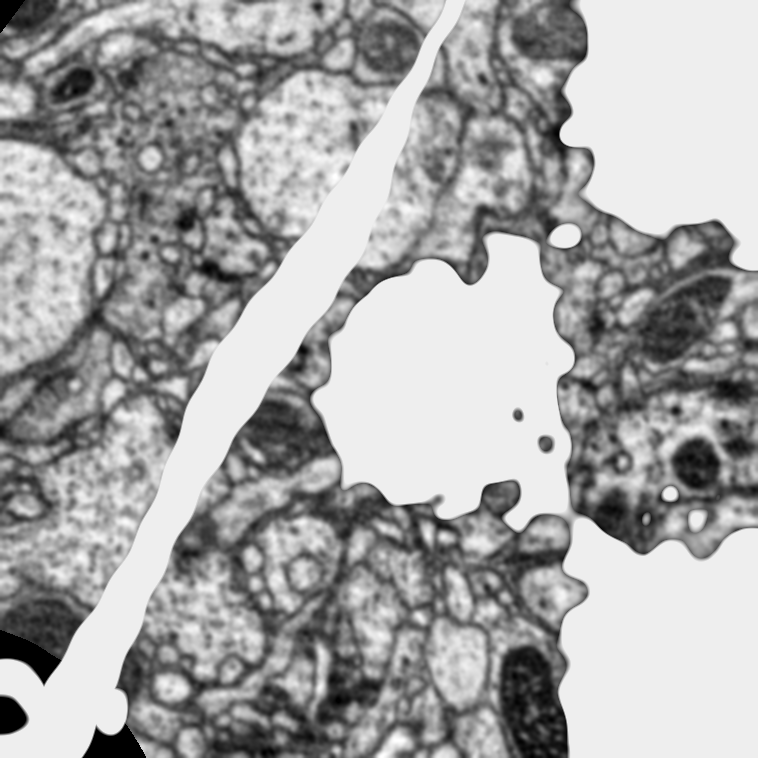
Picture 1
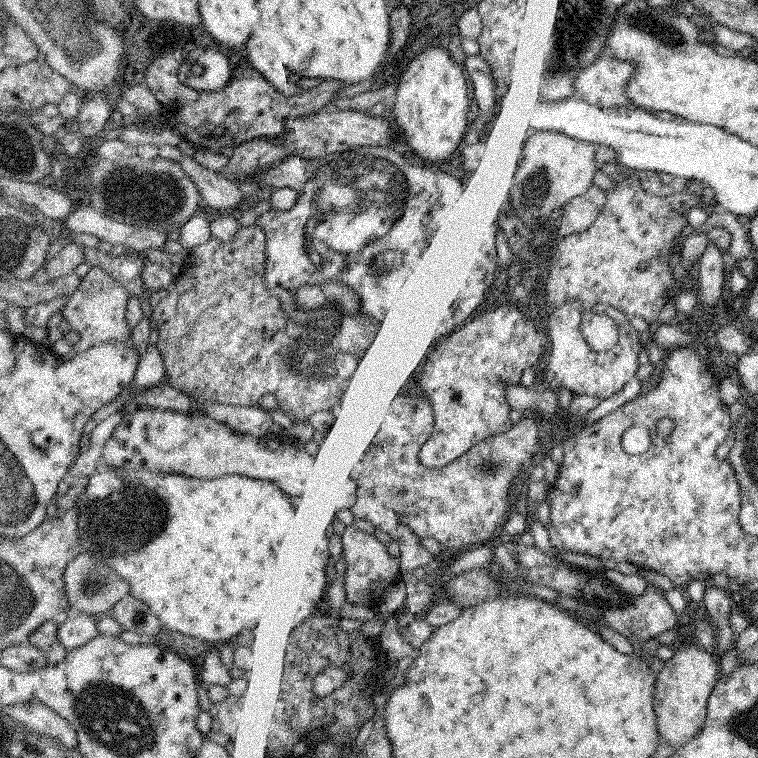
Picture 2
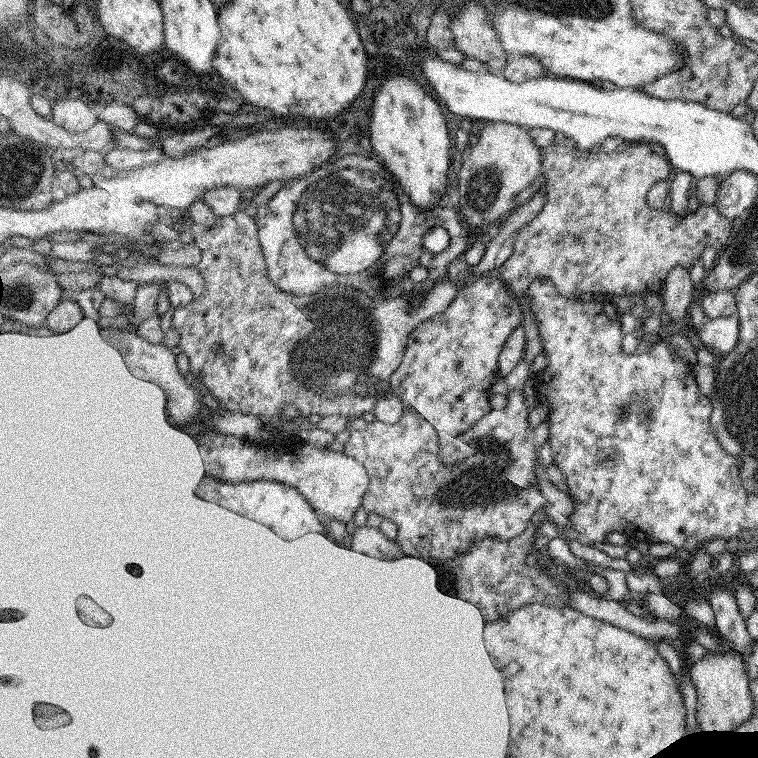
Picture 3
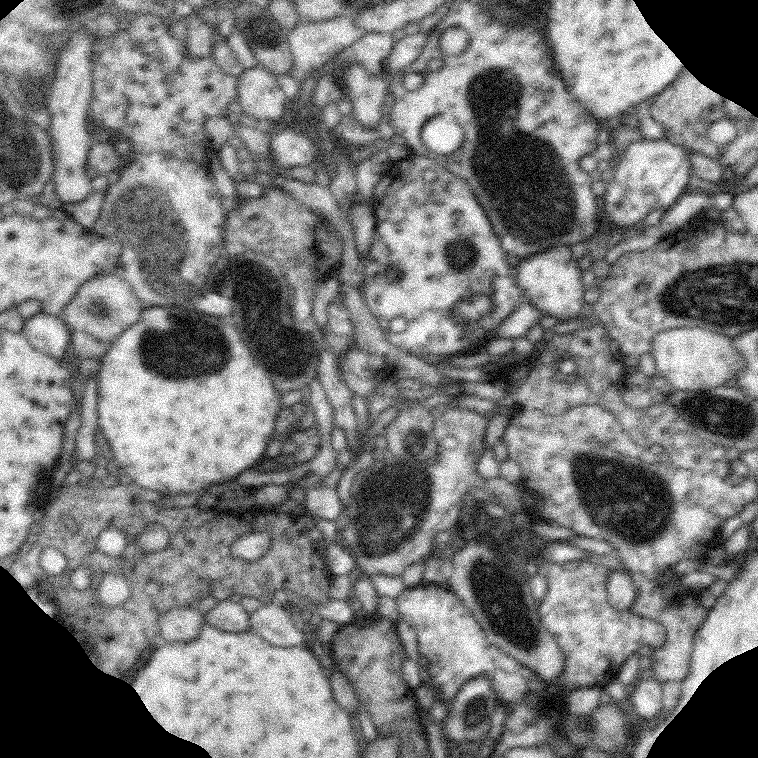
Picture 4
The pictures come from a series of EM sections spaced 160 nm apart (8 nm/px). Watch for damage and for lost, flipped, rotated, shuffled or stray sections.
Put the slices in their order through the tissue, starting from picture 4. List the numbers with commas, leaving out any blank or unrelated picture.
4, 1, 2, 3

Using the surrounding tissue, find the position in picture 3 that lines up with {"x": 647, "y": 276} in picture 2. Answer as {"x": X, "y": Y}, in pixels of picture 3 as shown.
{"x": 613, "y": 251}

